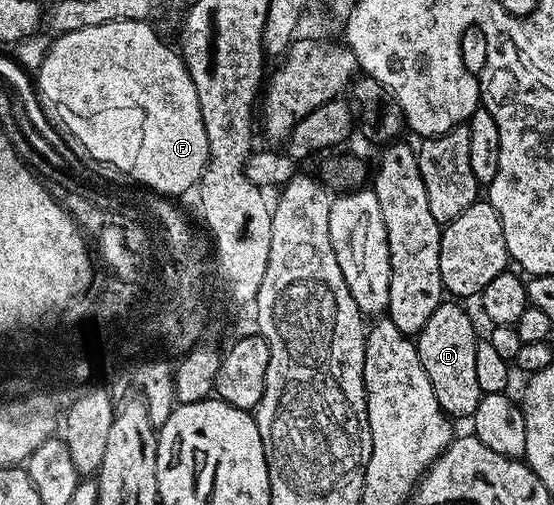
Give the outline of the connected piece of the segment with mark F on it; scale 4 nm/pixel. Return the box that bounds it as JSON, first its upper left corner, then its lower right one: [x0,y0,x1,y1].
[36,20,210,197]

